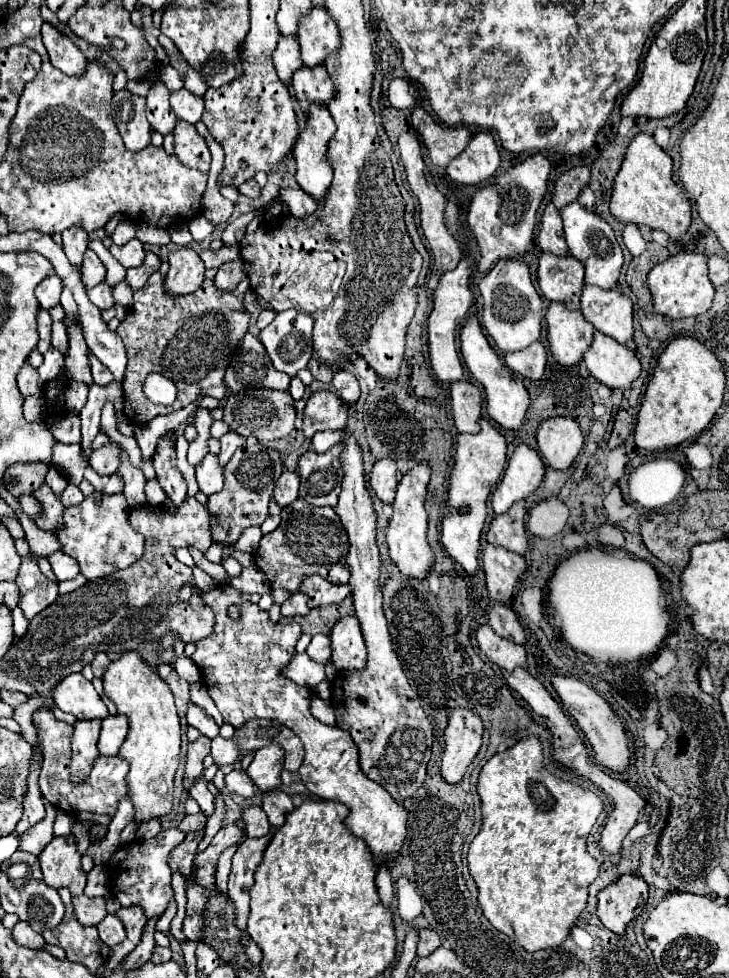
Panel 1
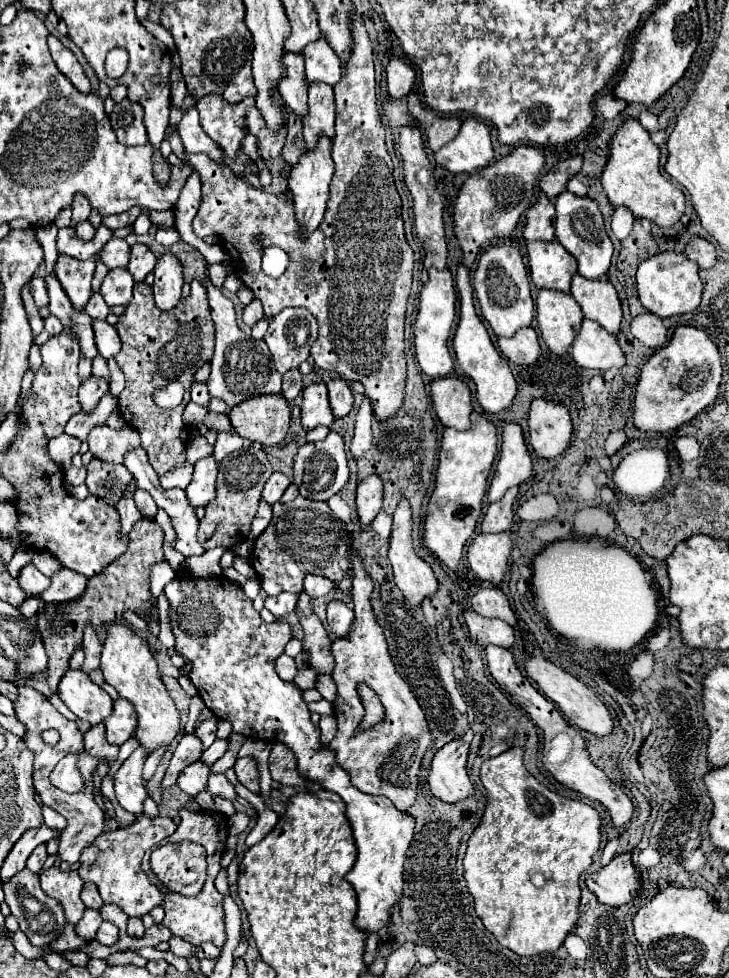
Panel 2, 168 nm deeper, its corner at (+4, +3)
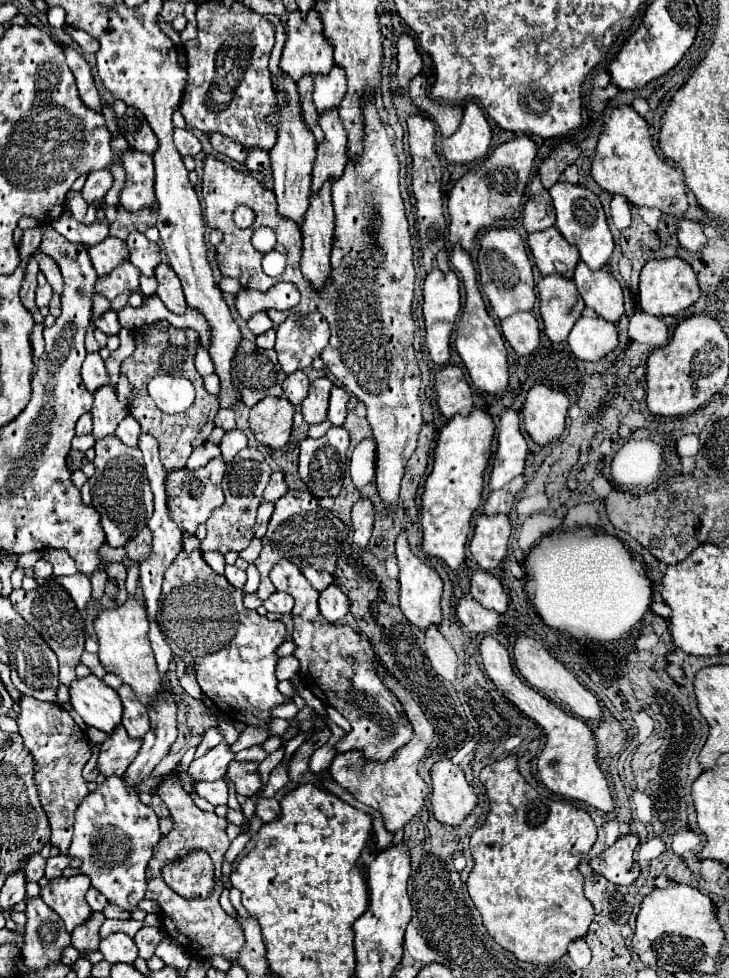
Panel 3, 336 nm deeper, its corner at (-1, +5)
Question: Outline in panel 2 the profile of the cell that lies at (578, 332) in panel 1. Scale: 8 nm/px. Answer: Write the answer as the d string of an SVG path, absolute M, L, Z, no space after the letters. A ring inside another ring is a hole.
M540 290L536 296L536 320L548 348L554 354L564 354L578 336L584 314L570 294Z

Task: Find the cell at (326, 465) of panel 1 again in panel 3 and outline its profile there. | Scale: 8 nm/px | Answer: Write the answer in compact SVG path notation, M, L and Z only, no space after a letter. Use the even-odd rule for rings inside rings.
M329 428L327 434L317 440L313 440L313 438L301 440L301 444L299 444L299 476L315 498L339 494L341 484L343 484L343 474L345 474L347 448L349 448L349 434L345 428Z

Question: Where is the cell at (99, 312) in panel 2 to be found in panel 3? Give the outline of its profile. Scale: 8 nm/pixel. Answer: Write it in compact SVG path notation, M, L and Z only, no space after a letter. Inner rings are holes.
M115 310L105 312L105 314L95 322L95 326L97 326L101 332L105 332L107 336L113 336L113 334L117 334L117 332L121 330L119 320L117 320L117 312L115 312Z

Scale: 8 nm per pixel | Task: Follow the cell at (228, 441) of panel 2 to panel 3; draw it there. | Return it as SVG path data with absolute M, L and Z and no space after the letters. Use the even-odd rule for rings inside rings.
M235 428L231 432L225 432L219 446L221 446L221 452L223 452L223 460L231 462L235 458L235 454L247 446L247 436L241 430Z

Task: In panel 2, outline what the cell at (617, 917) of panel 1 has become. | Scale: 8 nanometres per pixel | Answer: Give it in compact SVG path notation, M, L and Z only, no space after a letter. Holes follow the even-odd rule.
M620 854L608 866L586 878L586 886L596 894L600 904L624 906L640 890L638 870L632 864L632 856Z

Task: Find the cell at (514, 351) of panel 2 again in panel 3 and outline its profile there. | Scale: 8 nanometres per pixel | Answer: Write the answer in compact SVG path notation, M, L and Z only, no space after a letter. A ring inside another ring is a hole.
M515 312L501 320L505 340L517 354L531 354L539 346L539 326L531 312Z

